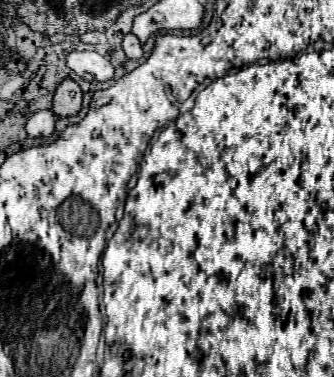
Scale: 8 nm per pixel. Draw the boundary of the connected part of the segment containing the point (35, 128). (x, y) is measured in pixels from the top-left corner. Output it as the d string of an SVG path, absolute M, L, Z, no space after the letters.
M39 110L31 114L31 118L25 124L25 130L29 138L39 138L39 136L51 136L55 130L55 116L51 116L51 110Z

